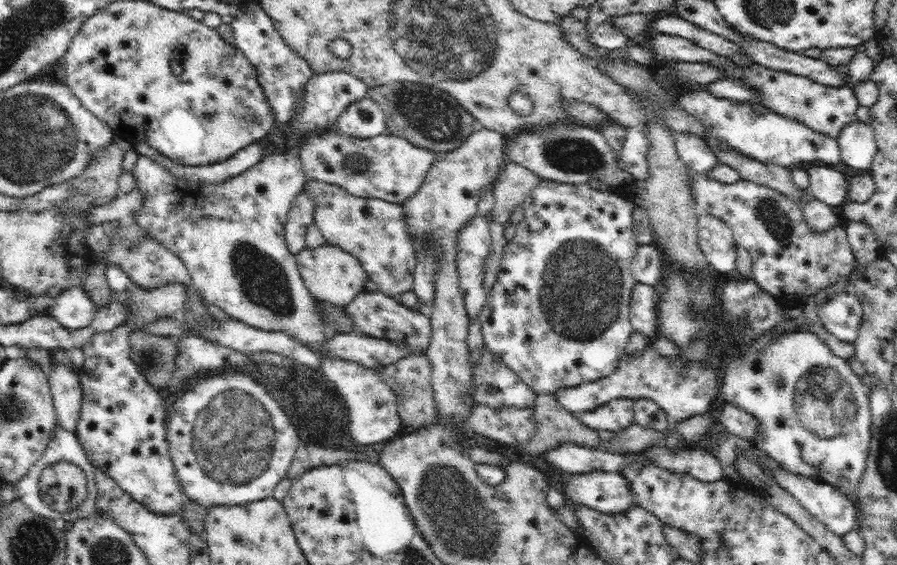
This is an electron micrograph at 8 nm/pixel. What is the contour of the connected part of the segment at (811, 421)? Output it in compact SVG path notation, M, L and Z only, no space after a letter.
M786 332L756 354L739 352L724 366L718 390L721 402L731 402L754 415L758 434L754 446L784 469L810 477L838 489L856 501L855 492L868 462L871 443L871 390L860 381L849 362L833 354L818 335L809 332Z

